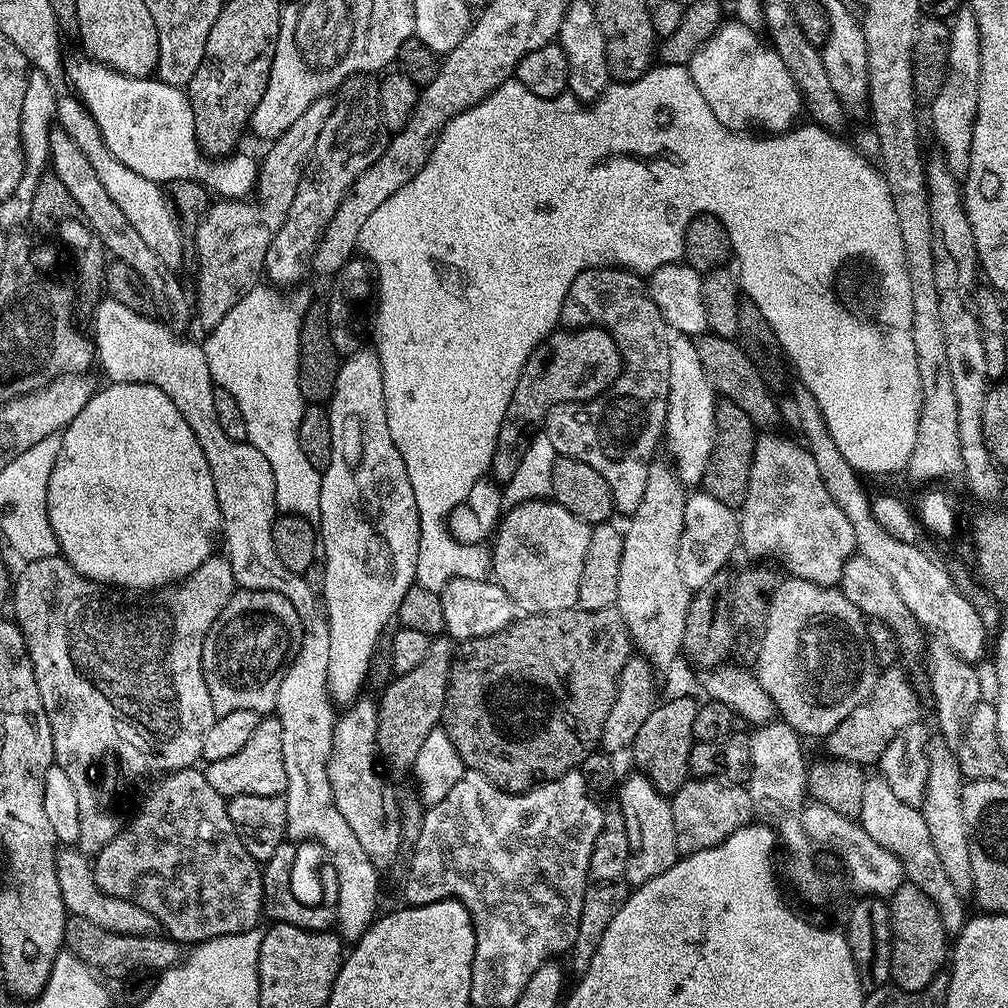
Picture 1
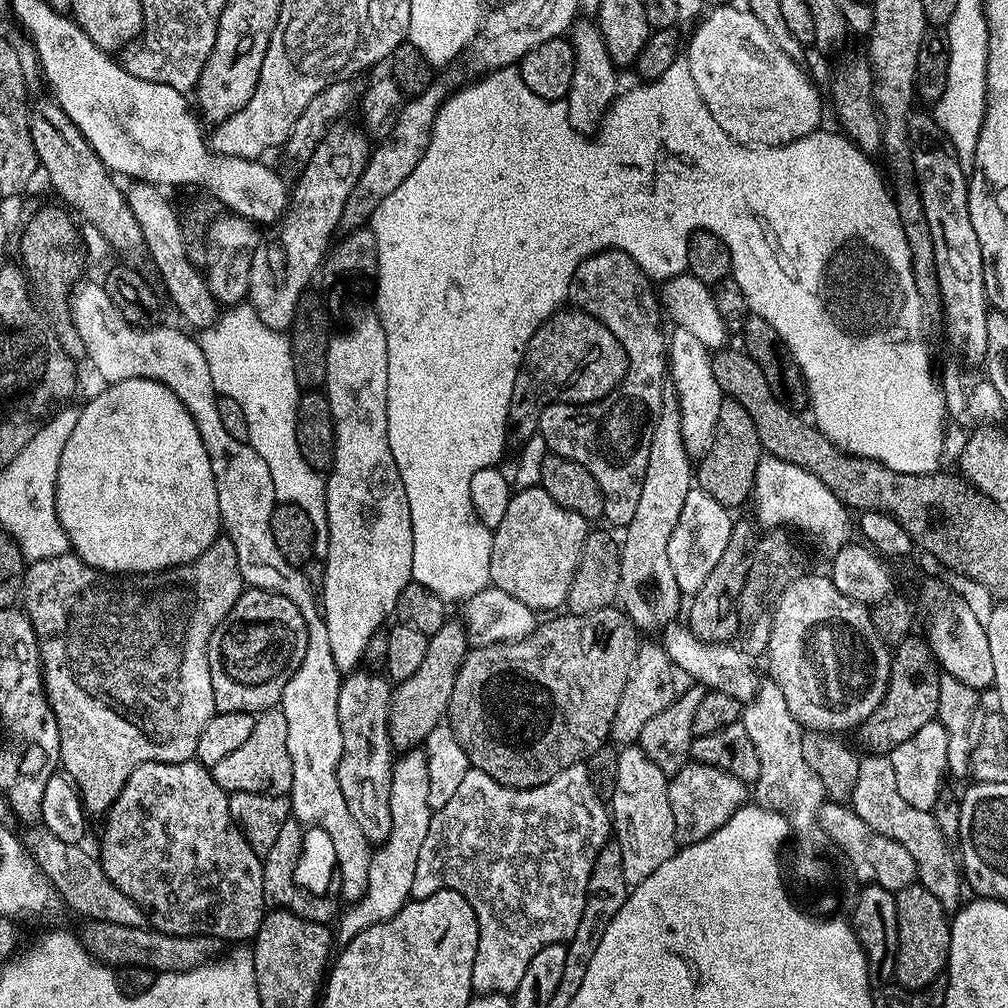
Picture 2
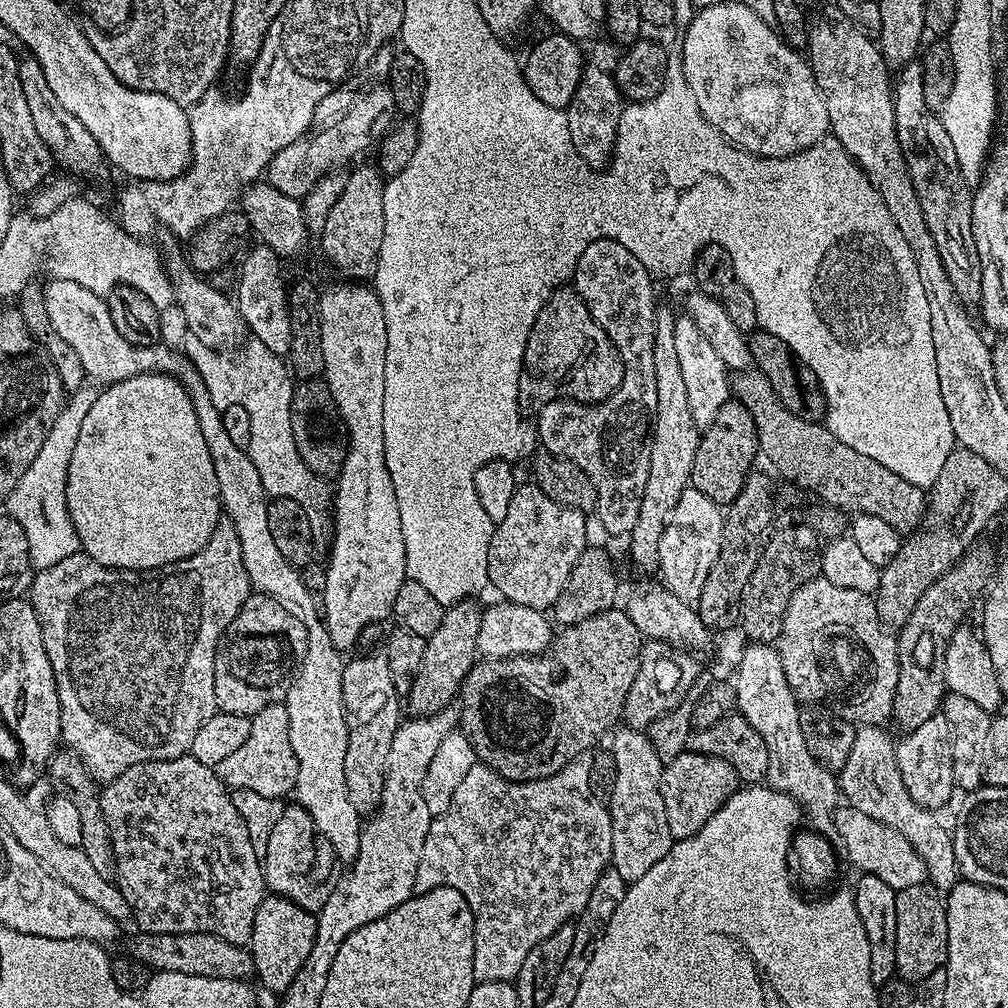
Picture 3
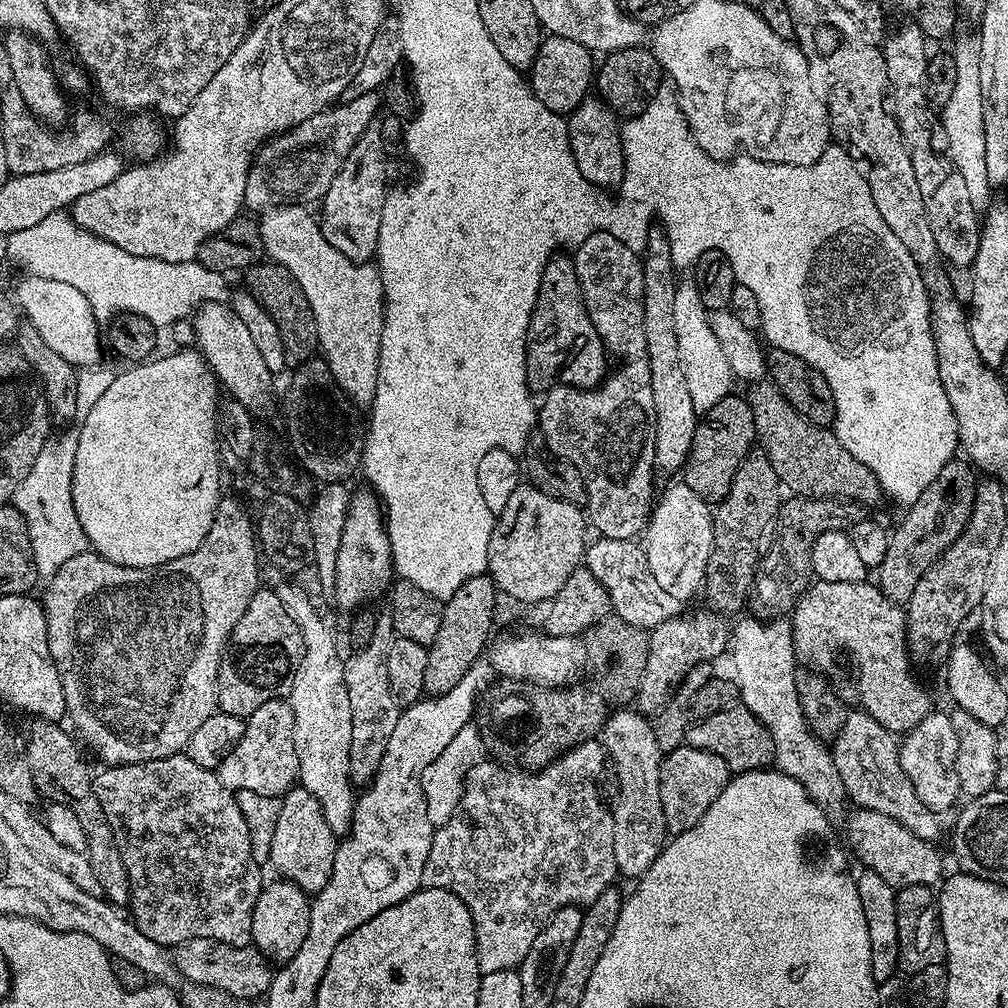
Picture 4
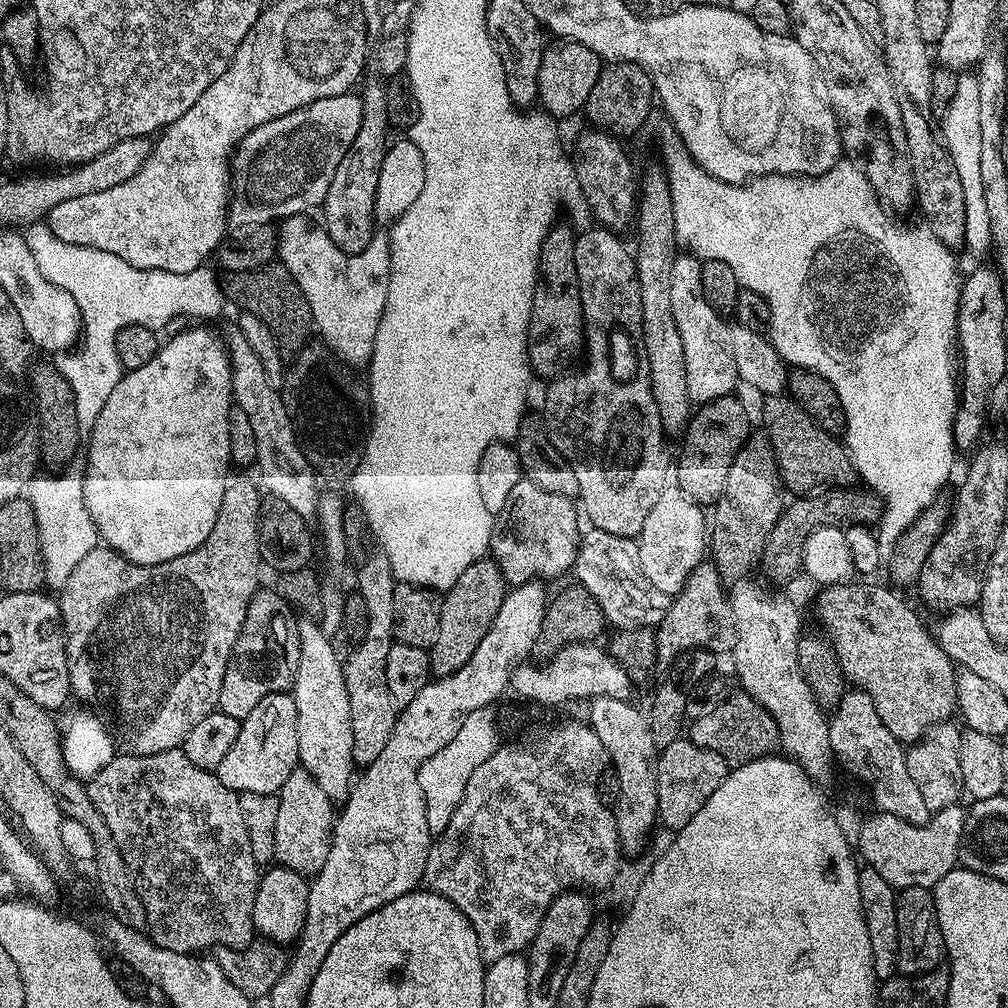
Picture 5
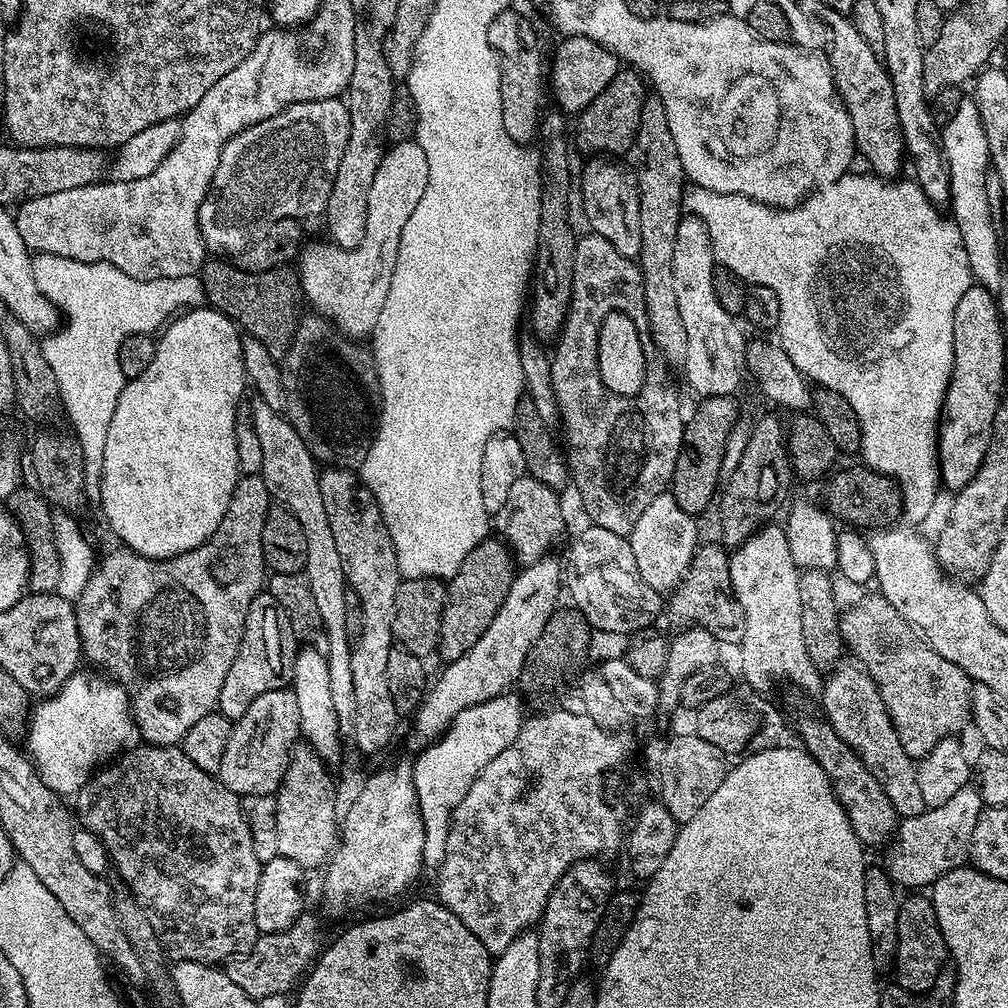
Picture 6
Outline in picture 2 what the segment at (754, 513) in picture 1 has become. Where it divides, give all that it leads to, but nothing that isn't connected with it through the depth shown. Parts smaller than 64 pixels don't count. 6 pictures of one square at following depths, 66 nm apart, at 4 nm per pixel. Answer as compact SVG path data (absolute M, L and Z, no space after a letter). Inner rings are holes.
M765 455L760 461L756 471L756 484L752 488L751 499L756 500L756 516L760 519L759 527L764 530L793 530L801 528L810 539L816 543L816 548L820 552L825 552L828 558L836 555L838 550L842 550L849 544L854 536L854 520L850 517L849 509L844 507L844 503L828 489L826 484L810 470L802 470L802 466L794 466L794 462L779 460L777 456Z

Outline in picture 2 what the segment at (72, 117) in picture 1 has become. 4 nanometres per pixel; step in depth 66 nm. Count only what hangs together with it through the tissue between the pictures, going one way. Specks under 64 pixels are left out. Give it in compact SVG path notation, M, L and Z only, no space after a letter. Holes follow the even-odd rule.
M132 182L127 185L126 195L130 210L137 219L142 230L146 255L160 274L172 304L180 311L180 316L189 324L189 329L203 330L211 327L218 319L218 301L212 293L212 285L208 283L205 273L192 265L193 257L184 245L184 225L181 217L176 216L172 204L163 196L161 189L154 184Z

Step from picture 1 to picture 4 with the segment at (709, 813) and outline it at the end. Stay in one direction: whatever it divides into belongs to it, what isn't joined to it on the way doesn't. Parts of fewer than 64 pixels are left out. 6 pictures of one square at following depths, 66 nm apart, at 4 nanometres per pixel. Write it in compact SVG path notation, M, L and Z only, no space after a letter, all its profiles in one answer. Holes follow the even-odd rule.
M681 746L667 753L660 762L660 797L669 833L690 830L690 826L694 826L698 818L710 810L710 802L722 794L729 779L730 770L726 762L722 762L718 754L710 754L710 750Z

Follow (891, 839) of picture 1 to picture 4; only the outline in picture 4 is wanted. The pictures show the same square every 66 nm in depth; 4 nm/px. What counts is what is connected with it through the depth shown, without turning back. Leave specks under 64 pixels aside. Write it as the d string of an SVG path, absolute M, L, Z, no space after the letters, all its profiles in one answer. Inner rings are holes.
M859 710L849 711L845 725L837 734L830 751L834 766L838 766L838 778L848 791L848 800L854 802L856 808L878 810L878 814L886 814L886 818L902 822L902 826L918 834L918 838L939 841L941 817L922 806L918 794L914 794L914 786L910 786L910 778L906 778L906 770L902 770L897 737L886 730L886 726L874 722L870 714Z

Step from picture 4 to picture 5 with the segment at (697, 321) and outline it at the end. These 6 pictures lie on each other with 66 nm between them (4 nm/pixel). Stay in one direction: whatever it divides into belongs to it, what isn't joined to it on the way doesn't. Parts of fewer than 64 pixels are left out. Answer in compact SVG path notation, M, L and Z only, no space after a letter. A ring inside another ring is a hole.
M691 254L677 255L672 271L670 290L672 291L674 322L678 322L678 334L682 334L682 354L686 354L686 386L693 405L708 404L723 396L731 396L737 391L738 377L734 358L728 349L726 328L720 325L721 313L706 302L702 292L701 261Z

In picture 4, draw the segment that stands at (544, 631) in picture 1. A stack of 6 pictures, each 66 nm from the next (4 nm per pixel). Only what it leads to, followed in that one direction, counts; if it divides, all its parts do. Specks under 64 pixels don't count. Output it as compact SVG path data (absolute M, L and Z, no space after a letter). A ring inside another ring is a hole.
M615 614L606 617L602 622L590 626L582 637L583 651L586 653L587 663L596 673L592 676L588 688L545 687L536 686L531 690L532 701L525 712L519 712L512 703L516 700L517 681L501 679L493 683L483 693L478 707L474 713L474 723L480 729L480 737L484 743L484 751L491 759L518 768L526 772L538 772L548 764L554 763L558 757L578 746L584 740L591 740L603 729L605 720L610 715L608 703L611 700L621 700L621 705L628 706L635 701L636 691L642 682L642 674L646 670L648 657L649 633L643 628L632 626L629 622L622 621Z

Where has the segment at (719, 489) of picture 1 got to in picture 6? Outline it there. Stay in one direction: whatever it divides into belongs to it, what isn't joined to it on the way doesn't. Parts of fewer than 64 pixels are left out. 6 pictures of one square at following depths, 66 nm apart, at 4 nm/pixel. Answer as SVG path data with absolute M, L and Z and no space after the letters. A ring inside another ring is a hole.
M732 396L703 397L699 401L700 405L693 410L692 417L690 415L687 417L684 425L684 441L680 447L670 485L672 497L678 502L678 506L682 506L682 510L700 514L711 500L713 503L717 495L722 482L720 474L722 454L726 454L726 442L730 438L730 430L735 428L741 419L740 408L734 401Z

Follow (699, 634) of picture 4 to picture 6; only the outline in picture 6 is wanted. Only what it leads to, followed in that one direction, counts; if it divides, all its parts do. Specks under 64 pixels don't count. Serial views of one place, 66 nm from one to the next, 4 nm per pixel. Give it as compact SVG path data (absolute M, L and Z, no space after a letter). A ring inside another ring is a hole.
M701 543L692 556L690 566L680 583L667 597L666 612L678 626L695 626L710 628L716 634L721 645L739 645L742 634L746 630L746 618L742 614L742 606L732 593L730 582L729 549L723 543Z

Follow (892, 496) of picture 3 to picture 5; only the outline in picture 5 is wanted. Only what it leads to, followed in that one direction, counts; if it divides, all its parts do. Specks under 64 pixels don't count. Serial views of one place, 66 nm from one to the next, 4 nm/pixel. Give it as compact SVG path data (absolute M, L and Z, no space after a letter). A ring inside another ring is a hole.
M788 394L769 396L764 403L764 424L768 441L772 443L772 449L776 455L776 465L780 471L780 478L784 481L785 489L792 494L812 494L817 490L827 490L833 486L840 486L844 480L854 472L854 465L846 451L845 445L833 433L822 430L802 410L802 406Z

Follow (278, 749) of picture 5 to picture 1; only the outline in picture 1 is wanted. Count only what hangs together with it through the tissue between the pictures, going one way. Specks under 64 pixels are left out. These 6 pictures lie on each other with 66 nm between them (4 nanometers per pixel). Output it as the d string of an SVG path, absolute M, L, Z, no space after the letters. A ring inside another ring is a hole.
M275 714L263 717L254 730L254 734L238 754L230 758L222 758L222 762L207 762L203 774L225 798L241 796L242 794L266 794L279 796L288 788L286 782L286 762L282 762L282 722Z

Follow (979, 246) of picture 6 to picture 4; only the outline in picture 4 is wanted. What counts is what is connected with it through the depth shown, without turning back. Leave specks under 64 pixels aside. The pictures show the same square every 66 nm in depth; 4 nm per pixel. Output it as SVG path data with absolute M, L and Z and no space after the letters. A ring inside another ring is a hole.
M975 43L960 44L954 49L954 55L958 79L954 85L954 95L942 109L946 138L950 142L948 153L952 155L954 166L958 166L966 182L970 202L984 206L989 203L990 185L986 178L986 134L982 131L982 81L981 75L978 74L980 50Z

